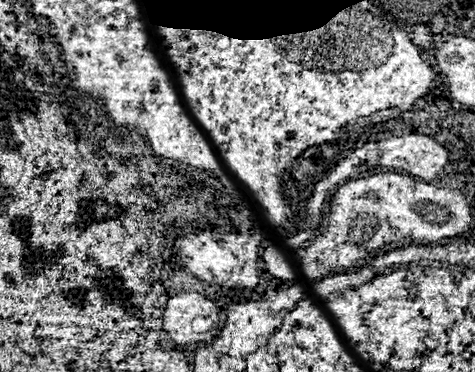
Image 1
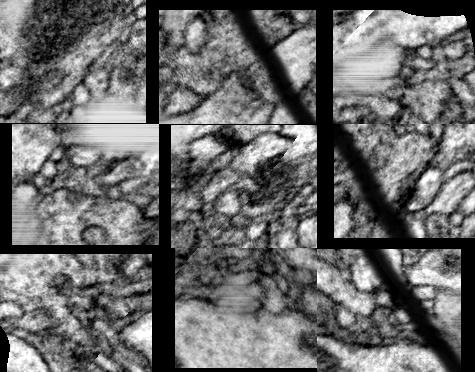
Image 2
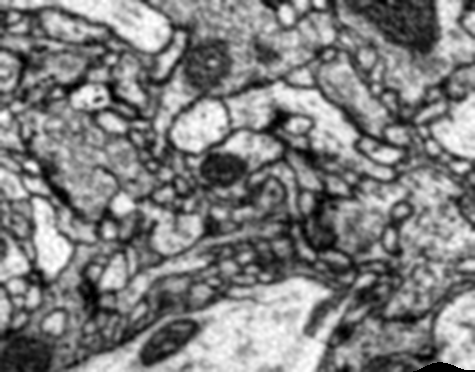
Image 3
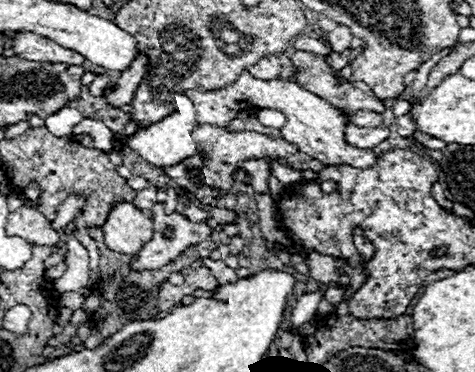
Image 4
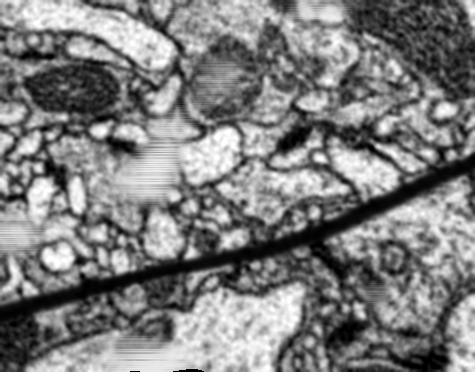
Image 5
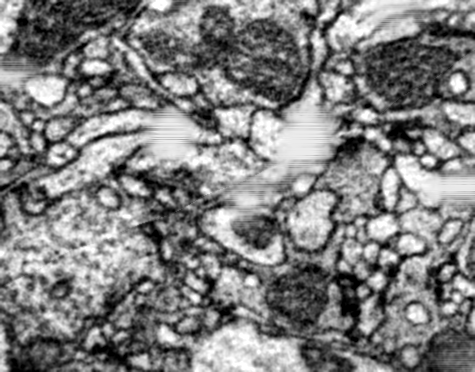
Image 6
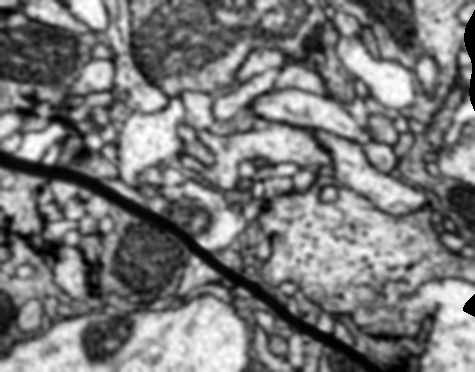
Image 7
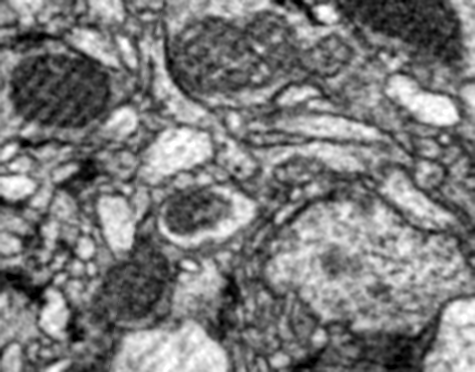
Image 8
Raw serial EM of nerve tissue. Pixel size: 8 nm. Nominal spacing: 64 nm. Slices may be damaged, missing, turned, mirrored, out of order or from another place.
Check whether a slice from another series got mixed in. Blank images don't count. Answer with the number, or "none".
1

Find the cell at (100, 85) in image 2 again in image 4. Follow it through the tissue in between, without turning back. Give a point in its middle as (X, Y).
(340, 39)

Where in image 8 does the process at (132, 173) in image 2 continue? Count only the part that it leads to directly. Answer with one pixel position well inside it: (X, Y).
(429, 175)

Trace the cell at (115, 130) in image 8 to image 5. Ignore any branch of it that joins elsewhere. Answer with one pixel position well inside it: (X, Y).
(160, 101)

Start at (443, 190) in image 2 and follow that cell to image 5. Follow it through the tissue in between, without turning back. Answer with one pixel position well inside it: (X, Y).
(2, 181)

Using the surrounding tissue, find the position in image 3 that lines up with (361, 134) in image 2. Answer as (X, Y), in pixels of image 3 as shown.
(83, 110)

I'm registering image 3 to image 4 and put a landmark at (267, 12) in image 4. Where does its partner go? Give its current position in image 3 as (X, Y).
(304, 27)

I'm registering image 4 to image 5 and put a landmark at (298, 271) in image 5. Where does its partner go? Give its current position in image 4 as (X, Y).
(278, 272)

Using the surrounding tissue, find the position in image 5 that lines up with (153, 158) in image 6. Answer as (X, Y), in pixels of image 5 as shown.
(335, 183)

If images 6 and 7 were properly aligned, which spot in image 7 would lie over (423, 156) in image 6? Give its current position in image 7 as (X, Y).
(15, 139)

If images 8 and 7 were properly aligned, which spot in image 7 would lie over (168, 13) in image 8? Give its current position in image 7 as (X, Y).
(132, 0)

